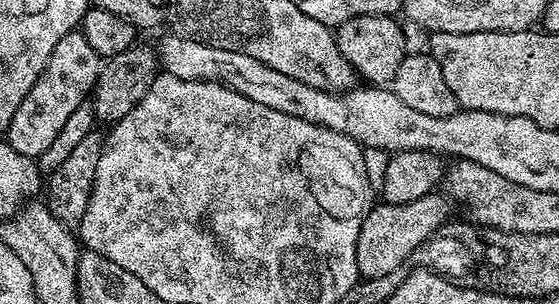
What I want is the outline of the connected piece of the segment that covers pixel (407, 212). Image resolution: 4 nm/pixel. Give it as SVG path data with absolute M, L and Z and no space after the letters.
M433 193L418 201L410 201L402 205L380 201L373 206L362 221L362 229L358 233L356 261L360 270L360 279L396 275L399 267L407 259L411 260L415 256L417 247L422 247L434 232L449 222L449 200L441 195Z

